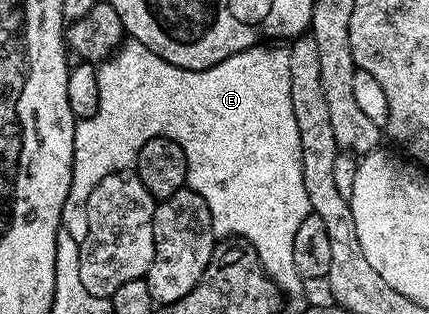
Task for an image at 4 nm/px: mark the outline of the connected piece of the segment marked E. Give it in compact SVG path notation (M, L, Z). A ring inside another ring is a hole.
M126 41L123 42L122 46L118 48L117 51L114 52L113 55L110 56L109 59L101 60L97 64L98 67L98 80L96 80L96 86L98 88L98 108L96 109L96 113L91 119L80 119L77 120L74 124L74 160L72 161L72 185L68 189L68 197L64 201L64 209L62 210L62 222L60 224L61 230L68 232L71 237L76 240L79 244L84 241L84 237L88 237L88 221L86 220L86 202L88 201L88 197L92 193L92 189L96 189L96 185L100 185L100 181L104 177L108 177L109 175L116 175L119 173L126 173L131 170L135 166L138 154L140 153L140 149L144 146L144 144L150 140L155 139L156 137L164 136L166 139L171 139L172 141L176 141L176 145L180 145L180 149L184 149L184 157L186 158L186 187L189 190L195 191L196 193L200 193L200 197L204 197L204 205L208 205L208 213L212 213L212 229L214 230L215 236L218 237L237 237L239 240L245 241L247 243L251 243L254 247L254 251L258 255L258 259L262 263L262 268L266 270L268 273L268 277L272 282L276 284L279 291L282 292L283 296L290 297L290 295L298 295L302 291L302 286L304 286L304 280L302 278L302 274L300 273L300 269L296 269L296 261L292 257L292 241L296 241L296 229L300 229L300 225L304 221L304 217L308 217L312 214L310 210L310 202L308 201L308 192L304 190L304 169L302 168L302 150L300 149L300 129L296 129L296 113L292 113L292 93L290 92L290 70L288 69L288 61L290 60L290 52L287 50L285 46L282 45L255 45L249 47L246 51L241 51L240 53L236 53L232 57L228 57L224 61L220 61L216 65L212 65L208 69L204 69L203 71L189 71L188 69L184 69L183 67L177 67L176 65L172 65L168 61L164 61L161 59L152 49L148 49L144 44L139 43L137 41Z

